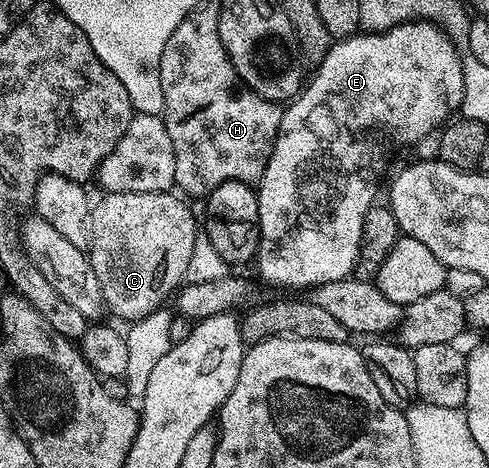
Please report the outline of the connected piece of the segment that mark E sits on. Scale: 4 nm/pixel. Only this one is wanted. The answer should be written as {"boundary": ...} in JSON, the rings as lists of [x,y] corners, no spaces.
{"boundary":[[[406,20],[387,28],[383,32],[362,31],[360,34],[346,36],[338,40],[329,49],[329,53],[316,65],[317,73],[308,77],[307,83],[299,95],[288,101],[287,107],[281,113],[281,131],[277,133],[277,141],[273,147],[271,158],[267,162],[265,172],[256,185],[257,201],[259,202],[259,226],[261,237],[257,243],[255,265],[257,272],[269,284],[277,288],[306,288],[312,290],[321,284],[339,282],[350,279],[360,256],[361,242],[364,238],[364,224],[367,212],[371,210],[378,199],[377,187],[385,176],[385,167],[389,164],[389,156],[432,137],[442,126],[450,123],[451,117],[460,109],[465,93],[463,82],[462,53],[457,53],[458,45],[452,36],[439,24],[427,20]]]}

